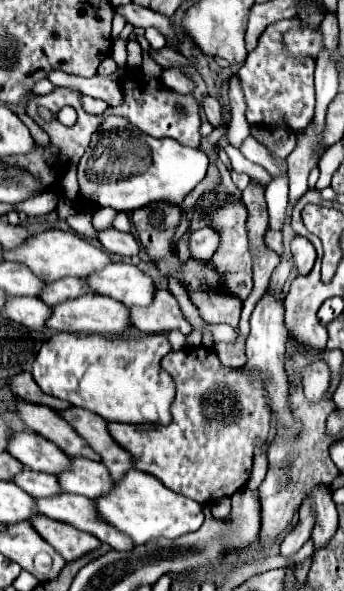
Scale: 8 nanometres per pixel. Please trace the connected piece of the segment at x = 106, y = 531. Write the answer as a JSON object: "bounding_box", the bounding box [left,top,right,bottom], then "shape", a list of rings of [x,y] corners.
{"bounding_box":[34,494,132,552],"shape":[[[56,494],[46,498],[34,498],[34,504],[40,514],[78,526],[80,530],[94,534],[98,540],[108,542],[118,552],[132,550],[132,542],[128,542],[128,538],[116,534],[112,526],[104,526],[104,522],[96,522],[96,518],[92,518],[92,500],[86,496]]]}

